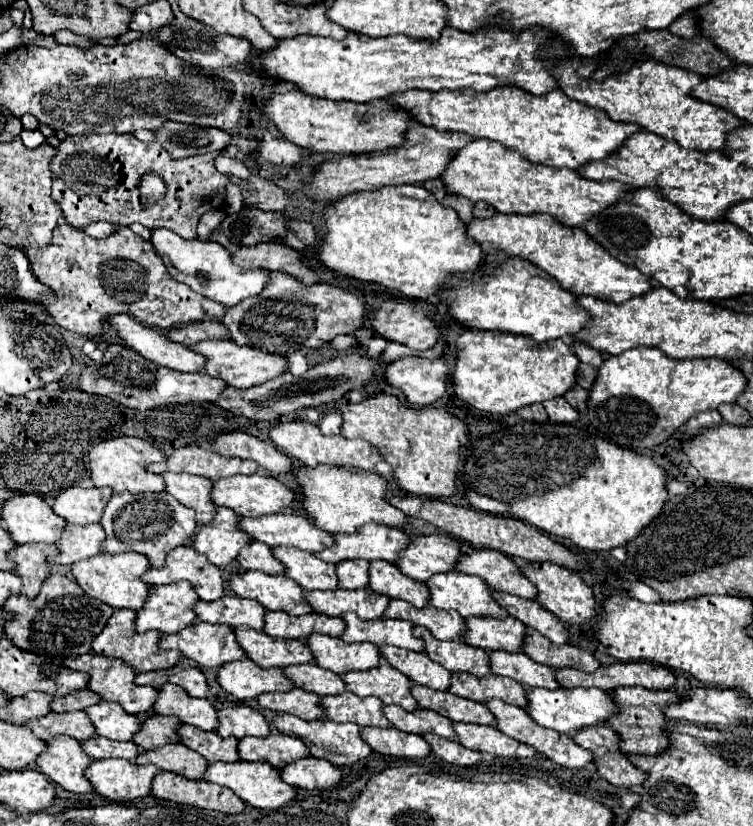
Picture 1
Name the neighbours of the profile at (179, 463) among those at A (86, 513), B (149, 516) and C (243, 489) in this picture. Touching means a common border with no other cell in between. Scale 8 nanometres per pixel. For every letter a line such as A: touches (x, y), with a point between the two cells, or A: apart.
A: apart
B: apart
C: touches (243, 474)

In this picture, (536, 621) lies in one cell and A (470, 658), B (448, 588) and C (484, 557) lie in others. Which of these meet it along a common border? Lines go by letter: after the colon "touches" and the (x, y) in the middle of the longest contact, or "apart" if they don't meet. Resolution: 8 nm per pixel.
A: apart
B: touches (499, 604)
C: touches (513, 594)

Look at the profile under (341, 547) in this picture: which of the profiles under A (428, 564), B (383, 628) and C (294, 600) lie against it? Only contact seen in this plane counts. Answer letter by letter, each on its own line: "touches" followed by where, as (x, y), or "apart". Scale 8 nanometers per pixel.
A: touches (401, 550)
B: apart
C: apart

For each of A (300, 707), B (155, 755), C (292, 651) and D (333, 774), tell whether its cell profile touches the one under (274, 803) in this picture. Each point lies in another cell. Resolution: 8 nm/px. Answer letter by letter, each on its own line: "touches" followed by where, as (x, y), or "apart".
A: apart
B: touches (205, 771)
C: apart
D: touches (285, 781)

